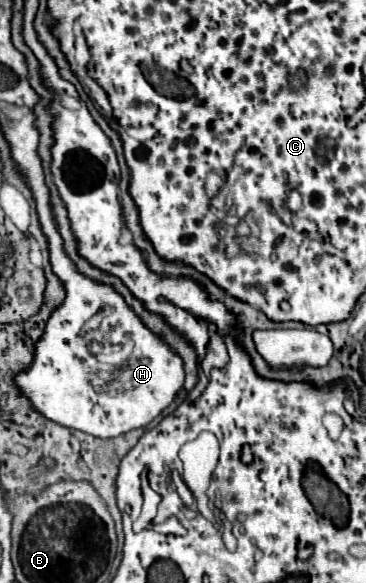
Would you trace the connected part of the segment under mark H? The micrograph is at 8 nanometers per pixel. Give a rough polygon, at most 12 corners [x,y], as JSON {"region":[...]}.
{"region":[[110,284],[50,316],[16,384],[98,438],[150,424],[184,362]]}

